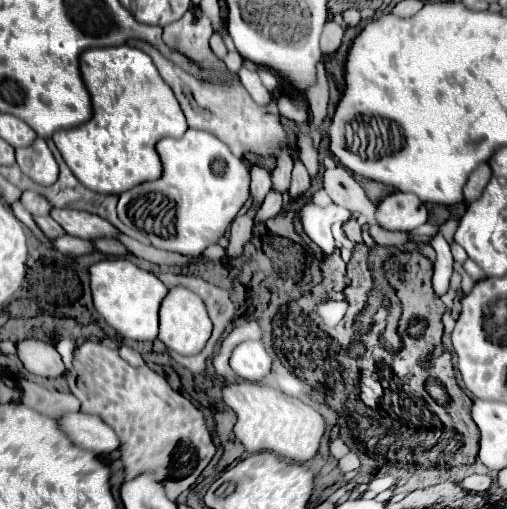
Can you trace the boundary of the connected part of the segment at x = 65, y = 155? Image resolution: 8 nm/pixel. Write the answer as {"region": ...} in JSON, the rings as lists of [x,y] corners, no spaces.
{"region":[[[118,45],[118,47],[104,47],[104,49],[88,49],[80,57],[82,57],[80,71],[92,97],[94,117],[76,129],[56,131],[52,135],[52,141],[62,153],[62,159],[74,171],[74,177],[84,187],[102,195],[120,195],[140,183],[160,179],[162,161],[160,161],[160,155],[156,153],[156,143],[162,137],[182,137],[188,129],[186,117],[172,89],[168,87],[168,83],[164,83],[152,59],[136,47]]]}

